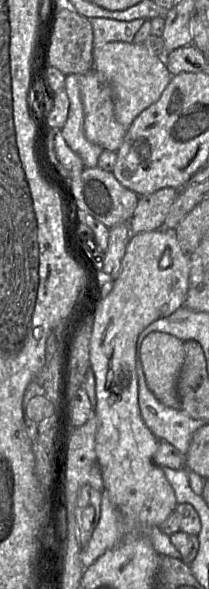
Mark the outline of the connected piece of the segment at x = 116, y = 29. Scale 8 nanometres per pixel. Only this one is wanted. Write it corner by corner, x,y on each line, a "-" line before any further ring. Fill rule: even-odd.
90,18
93,31
93,48
102,47
109,42
132,43
136,32
145,19
119,21
110,18

